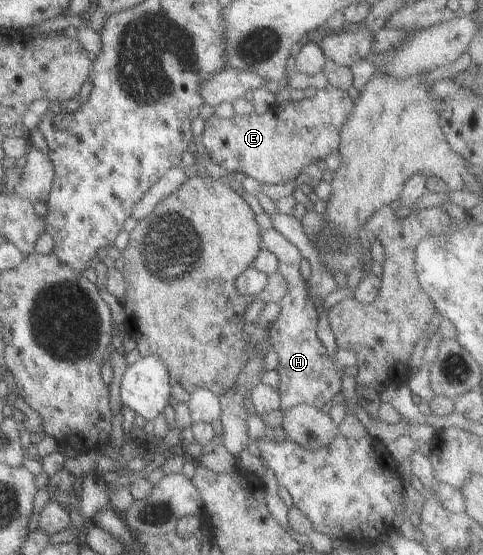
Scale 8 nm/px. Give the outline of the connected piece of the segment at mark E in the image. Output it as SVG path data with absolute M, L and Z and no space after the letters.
M329 83L317 89L311 98L287 100L263 112L232 115L222 119L213 114L204 120L201 144L209 161L227 173L243 172L253 180L265 184L283 184L294 179L308 164L324 159L339 146L339 130L353 108L347 91L333 88Z

